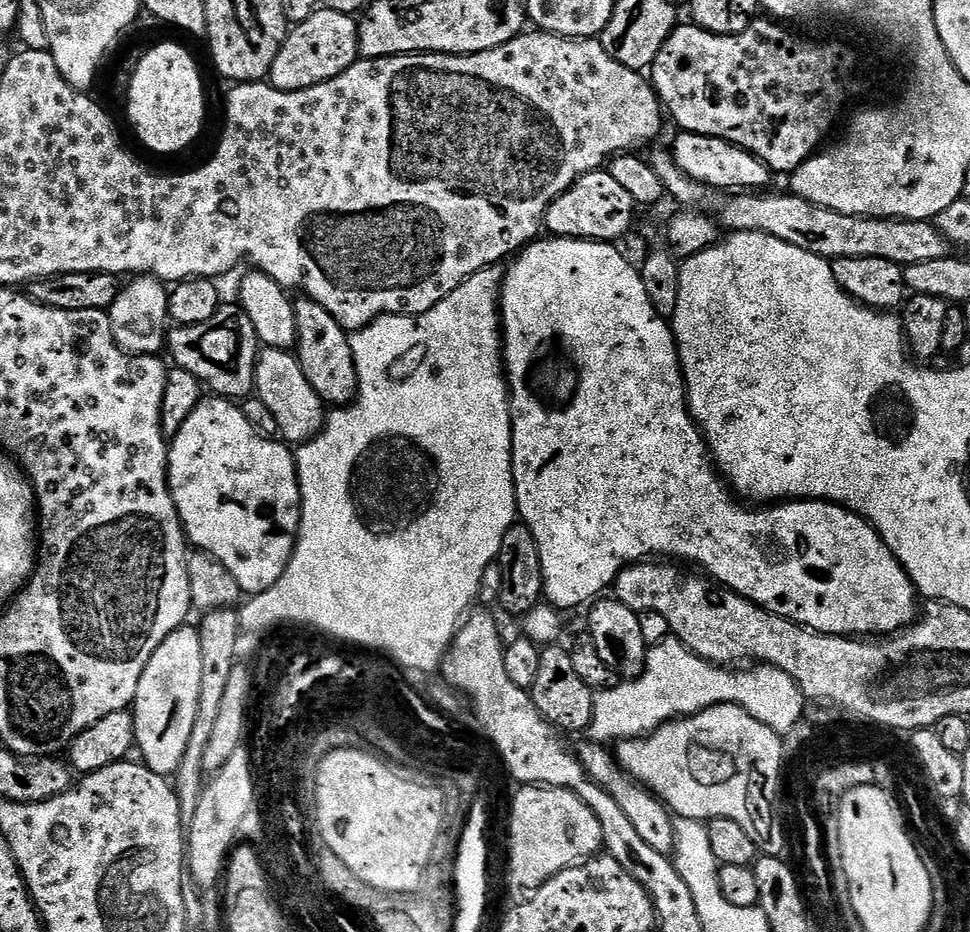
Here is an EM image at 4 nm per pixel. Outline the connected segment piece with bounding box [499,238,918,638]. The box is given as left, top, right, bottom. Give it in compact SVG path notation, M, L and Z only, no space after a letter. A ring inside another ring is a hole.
M544 239L529 244L507 265L499 302L502 309L504 367L512 405L512 477L516 491L516 511L530 534L534 534L534 542L538 542L538 558L542 562L544 579L543 599L557 610L576 608L584 603L587 605L607 593L604 591L607 588L609 591L615 585L616 575L628 565L649 558L675 558L695 566L716 583L746 597L750 602L795 624L801 624L804 628L810 628L813 632L824 632L827 636L868 638L873 634L893 634L912 624L918 616L916 585L875 528L862 517L828 500L789 500L771 506L749 506L737 499L720 475L708 451L708 443L704 441L704 434L688 411L688 392L684 389L684 375L680 373L680 359L676 353L671 323L660 316L658 310L654 310L650 294L646 294L646 286L640 277L640 268L632 265L612 242Z

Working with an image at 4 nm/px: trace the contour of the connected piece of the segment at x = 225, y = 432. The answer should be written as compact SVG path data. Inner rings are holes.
M228 398L201 399L194 414L182 422L168 449L168 485L187 543L222 562L238 578L241 593L255 594L274 586L290 562L300 529L300 483L293 449L279 439L261 436L246 422L243 407L232 404Z

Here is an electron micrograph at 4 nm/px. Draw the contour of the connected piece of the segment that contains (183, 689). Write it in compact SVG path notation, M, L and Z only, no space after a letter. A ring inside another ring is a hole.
M185 626L174 630L154 650L146 670L142 674L142 682L138 682L136 702L131 709L134 730L136 731L135 747L140 748L143 763L165 778L171 777L182 762L182 754L186 754L186 746L190 742L190 730L194 730L194 718L198 714L198 690L202 686L202 650L200 634L195 627Z

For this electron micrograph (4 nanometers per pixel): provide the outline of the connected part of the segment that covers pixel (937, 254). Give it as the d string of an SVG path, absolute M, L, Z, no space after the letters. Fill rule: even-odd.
M671 151L656 152L650 156L650 163L658 178L664 183L664 191L669 197L680 203L684 210L695 210L705 214L720 212L718 220L733 233L761 232L790 242L798 250L806 250L815 256L821 256L829 262L838 258L886 258L907 266L914 262L930 262L934 258L946 258L950 254L950 245L945 236L937 230L935 223L926 220L879 220L865 216L838 214L829 208L814 206L802 198L785 196L764 196L768 194L732 194L729 200L723 200L717 189L702 182L694 182L674 162Z

